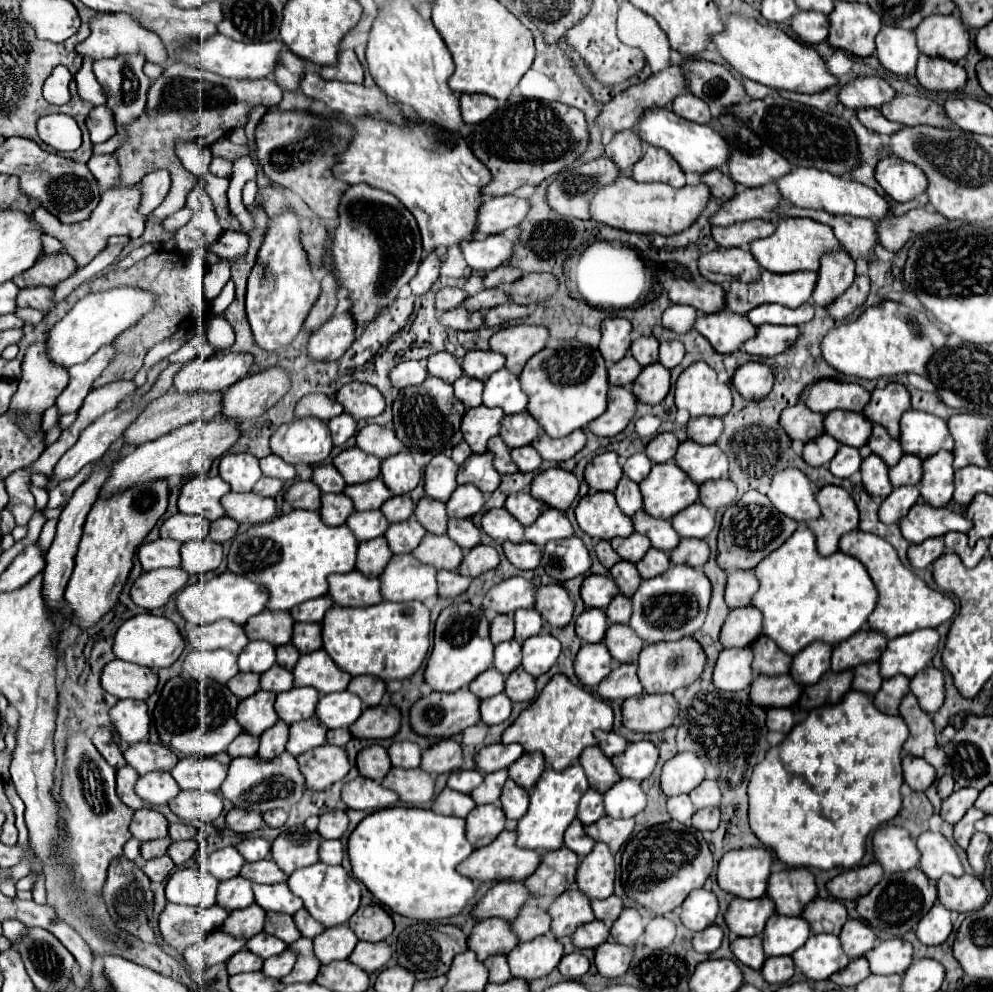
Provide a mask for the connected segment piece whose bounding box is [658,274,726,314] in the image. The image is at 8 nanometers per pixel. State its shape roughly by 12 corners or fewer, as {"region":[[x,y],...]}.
{"region":[[658,274],[674,304],[702,314],[726,306],[726,290],[712,282],[676,280]]}

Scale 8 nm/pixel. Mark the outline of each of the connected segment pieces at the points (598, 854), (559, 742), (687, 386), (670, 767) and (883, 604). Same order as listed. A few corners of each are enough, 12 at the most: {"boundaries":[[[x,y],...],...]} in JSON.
{"boundaries":[[[604,842],[576,870],[588,900],[612,896],[614,856]],[[556,674],[504,730],[554,770],[598,744],[614,714]],[[706,362],[676,380],[676,408],[692,418],[722,418],[730,386]],[[692,752],[662,766],[660,790],[688,794],[704,780],[704,766]],[[862,530],[838,550],[878,590],[868,616],[888,640],[952,618],[954,602]]]}

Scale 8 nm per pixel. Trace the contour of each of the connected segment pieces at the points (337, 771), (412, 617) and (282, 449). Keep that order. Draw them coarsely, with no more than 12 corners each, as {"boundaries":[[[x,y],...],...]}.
{"boundaries":[[[330,744],[296,760],[310,790],[330,788],[350,770],[346,750]],[[422,602],[332,606],[322,642],[350,676],[404,680],[430,648]],[[326,422],[282,424],[270,448],[288,464],[320,464],[332,450]]]}

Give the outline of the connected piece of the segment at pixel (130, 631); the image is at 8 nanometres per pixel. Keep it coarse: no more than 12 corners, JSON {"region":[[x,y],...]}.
{"region":[[164,616],[128,618],[114,656],[150,670],[172,666],[184,650]]}

